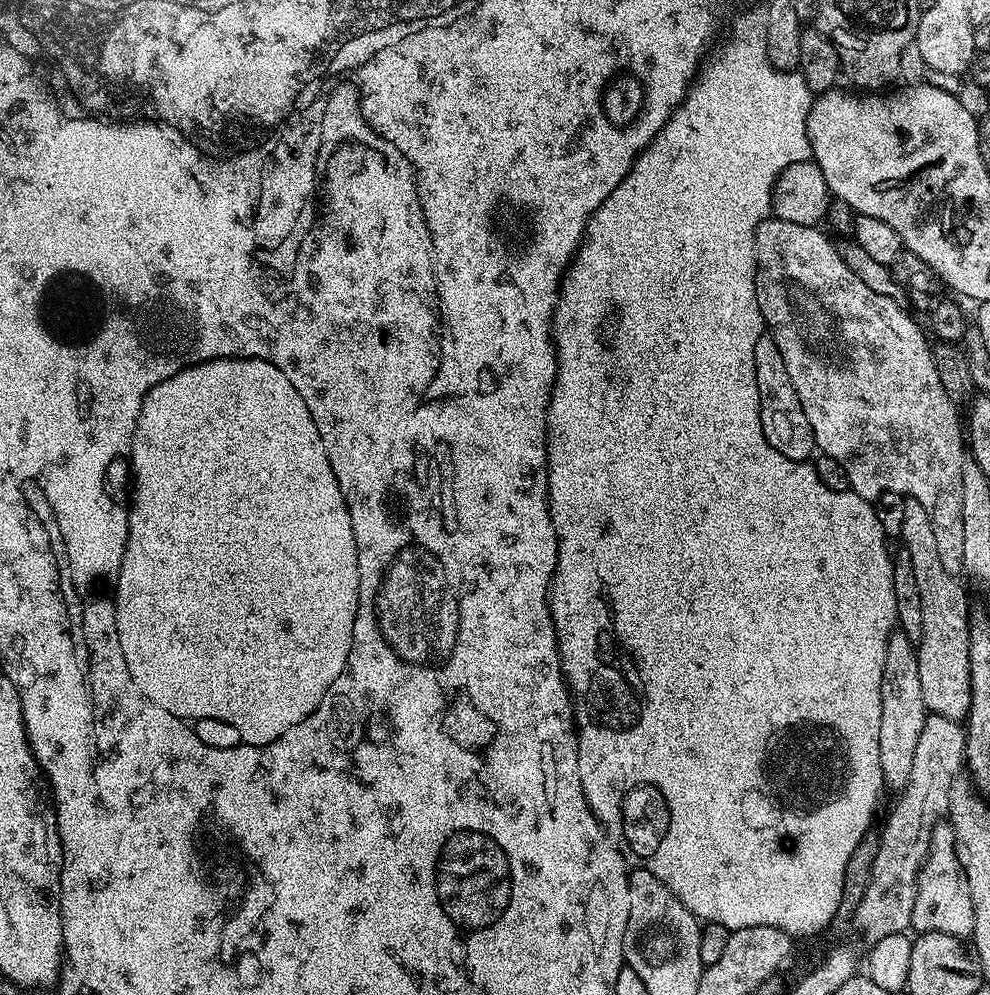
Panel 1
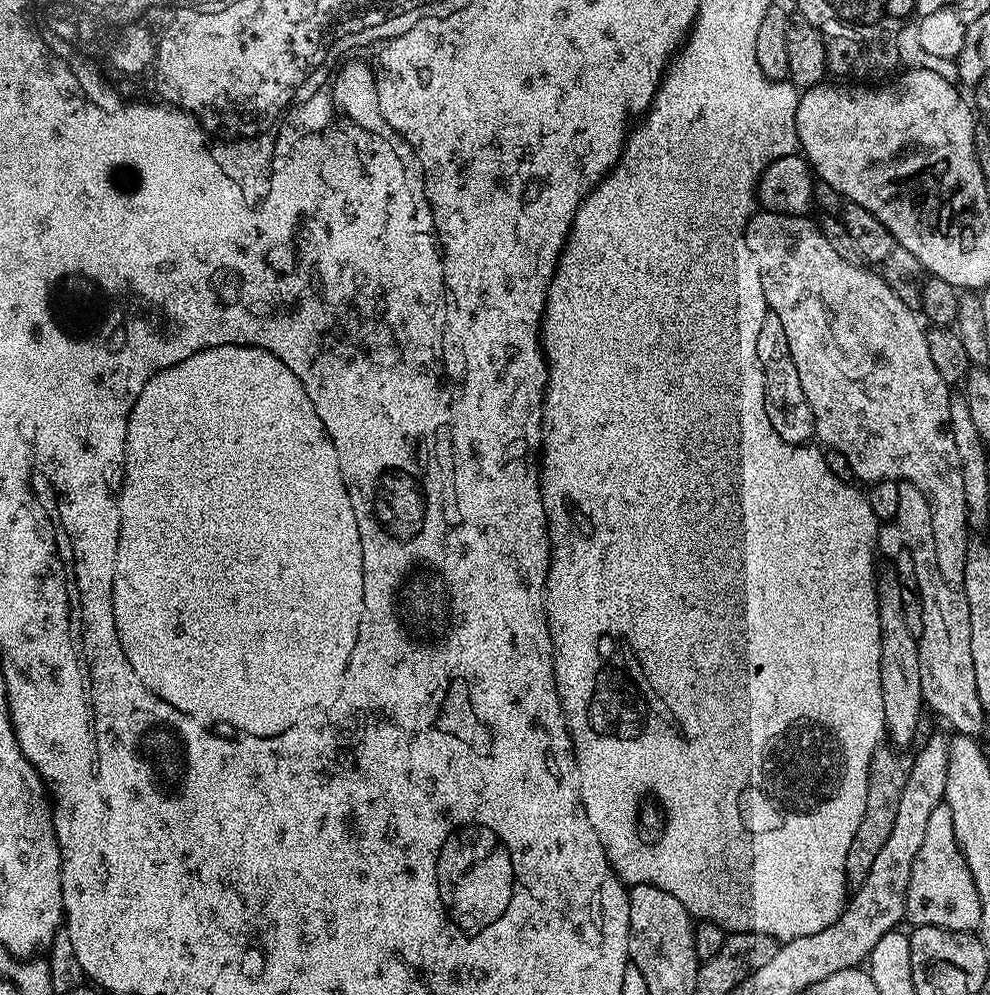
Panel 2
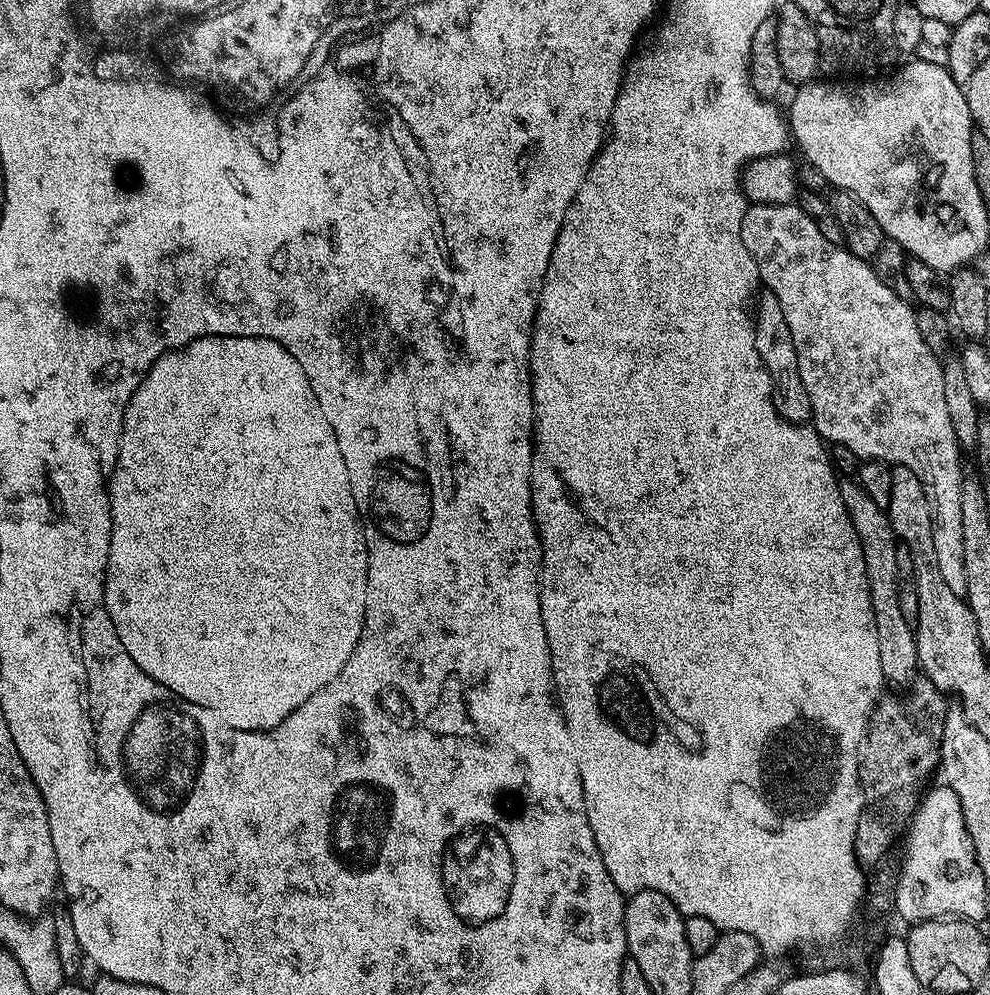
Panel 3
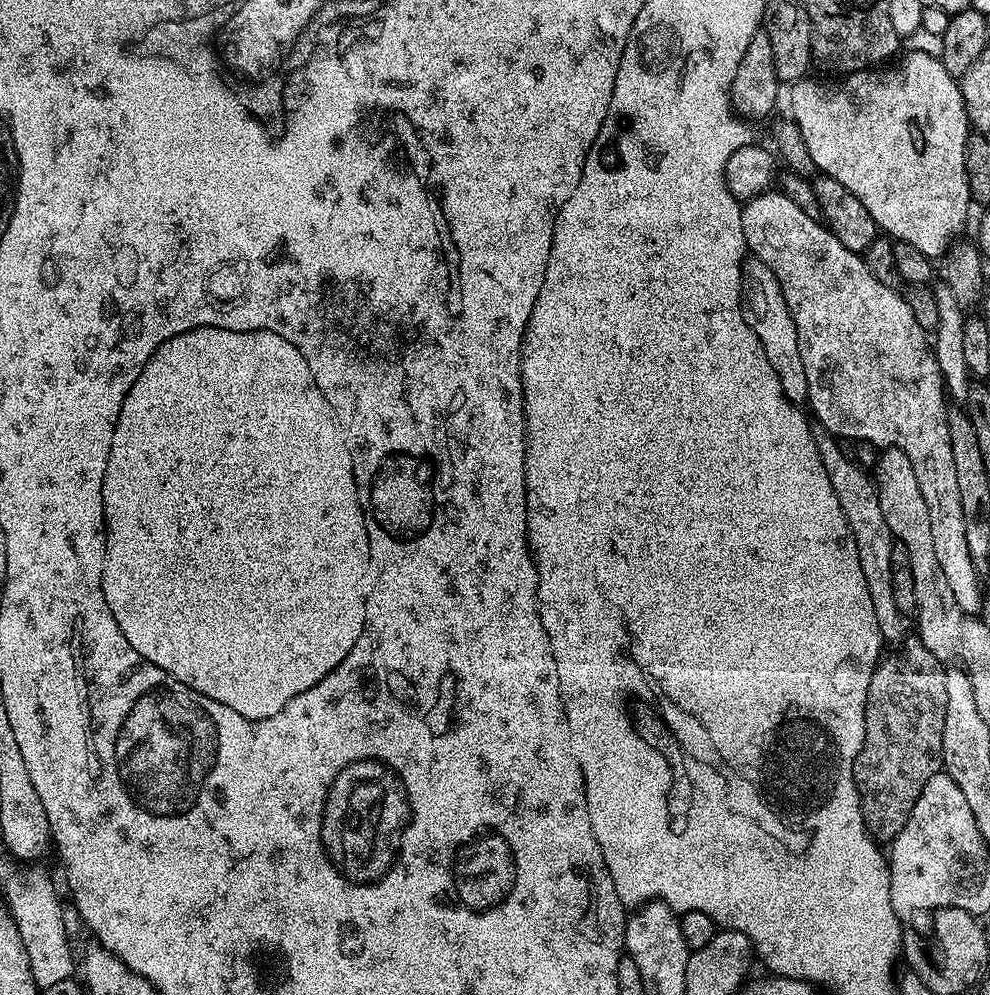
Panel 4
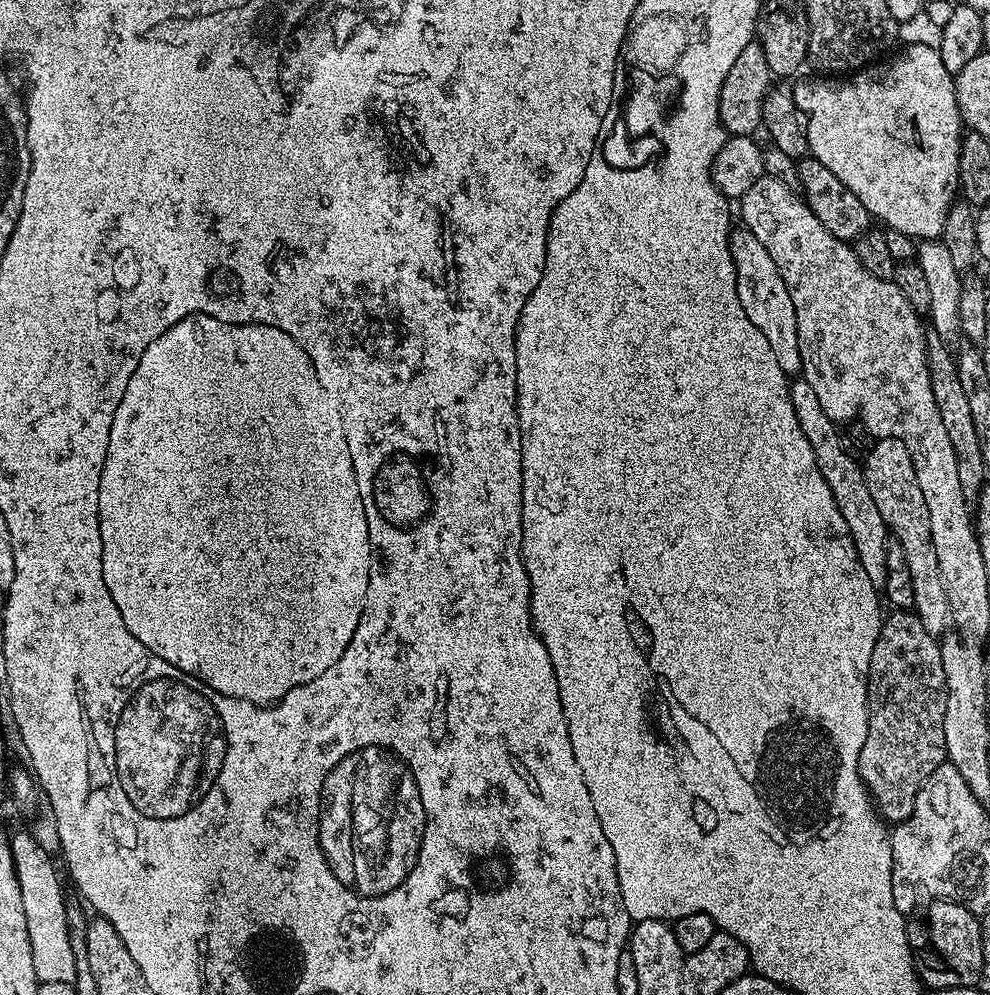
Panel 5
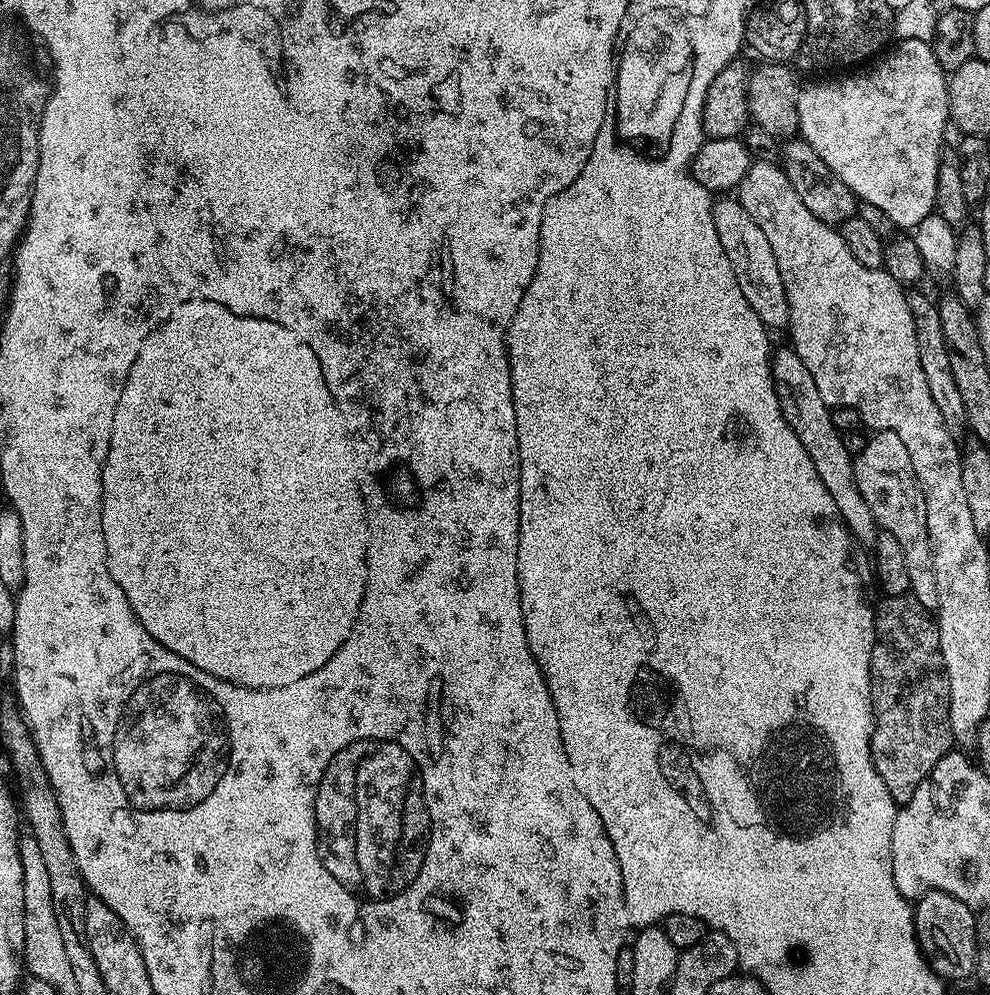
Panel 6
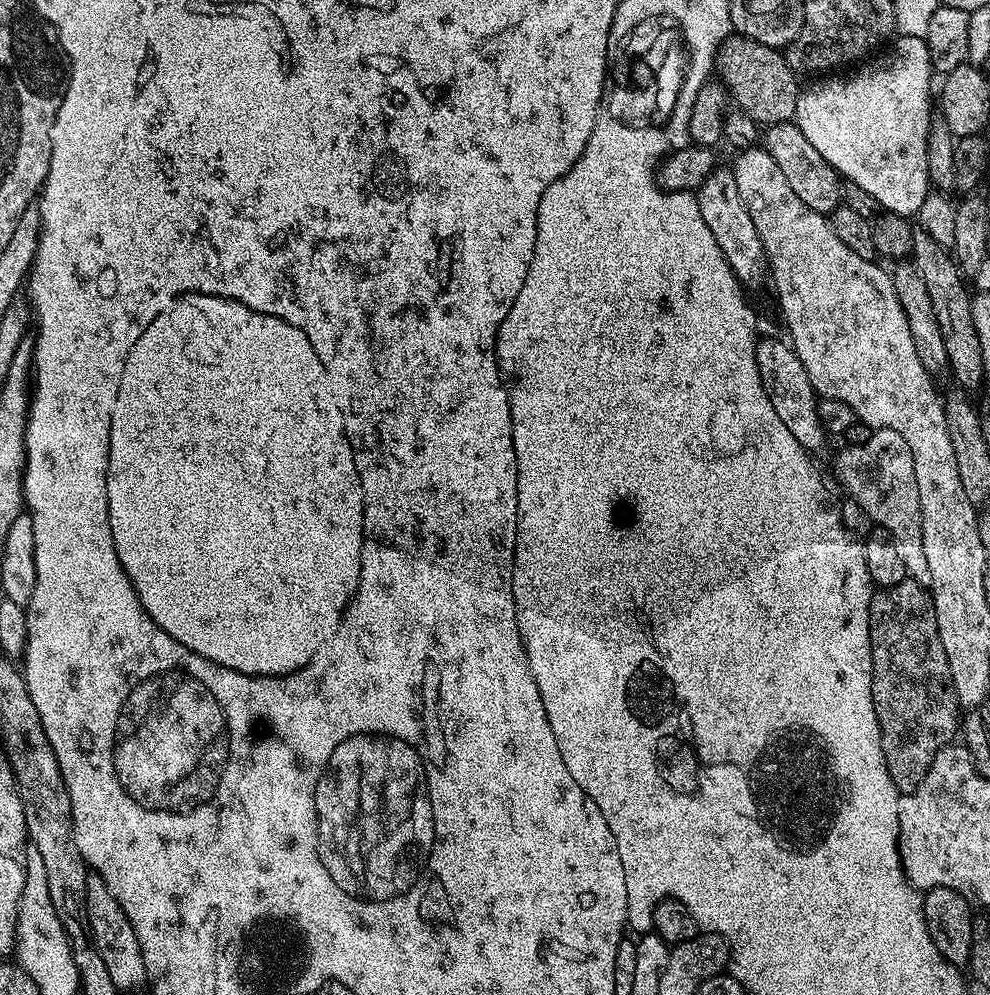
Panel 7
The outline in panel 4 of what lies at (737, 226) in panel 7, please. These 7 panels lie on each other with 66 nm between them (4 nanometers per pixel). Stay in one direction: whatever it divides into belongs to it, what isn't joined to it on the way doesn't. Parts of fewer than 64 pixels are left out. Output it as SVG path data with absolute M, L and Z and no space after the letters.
M751 257L743 264L743 286L740 294L740 309L743 321L758 335L759 342L766 353L767 361L778 374L784 396L789 401L800 406L808 398L806 386L806 372L802 364L801 351L798 348L797 326L794 324L793 315L786 305L786 298L782 292L781 284L774 277L768 264L762 263L759 257Z

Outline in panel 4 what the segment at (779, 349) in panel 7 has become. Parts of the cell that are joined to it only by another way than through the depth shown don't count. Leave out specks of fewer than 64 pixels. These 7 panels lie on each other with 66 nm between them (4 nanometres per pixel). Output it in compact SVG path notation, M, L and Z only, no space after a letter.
M823 430L817 431L815 437L818 454L822 458L822 466L826 466L830 486L834 486L834 495L842 505L842 514L846 514L846 522L850 526L854 546L858 546L858 562L862 562L862 575L866 578L866 590L870 590L870 603L873 604L874 615L878 618L880 639L885 645L896 643L899 645L909 635L907 632L910 620L905 612L898 610L898 606L894 603L892 559L897 541L892 535L886 518L882 515L882 502L878 498L878 490L873 477L855 460L846 458L838 450L837 437Z

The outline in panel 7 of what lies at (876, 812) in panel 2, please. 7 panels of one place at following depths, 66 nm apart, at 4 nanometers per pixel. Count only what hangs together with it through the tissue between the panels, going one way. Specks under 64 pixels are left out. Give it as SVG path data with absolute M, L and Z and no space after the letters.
M906 579L898 582L898 586L890 586L889 588L873 591L868 612L870 613L870 642L872 643L872 701L874 702L874 714L878 718L878 726L880 727L880 745L882 746L884 761L894 786L899 788L901 793L907 794L919 786L922 778L926 778L926 774L930 770L938 750L945 748L947 744L953 743L955 736L952 735L955 732L957 735L958 701L956 699L956 691L952 688L952 675L950 674L950 666L946 662L946 650L942 650L942 638L938 638L938 622L936 621L934 606L932 605L932 594L925 585Z

